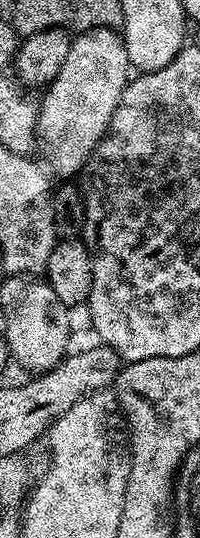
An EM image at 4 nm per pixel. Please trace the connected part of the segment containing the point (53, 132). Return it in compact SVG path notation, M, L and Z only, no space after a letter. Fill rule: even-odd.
M90 29L71 40L64 67L60 67L56 79L46 87L38 106L37 144L40 151L42 147L54 177L70 179L73 173L75 176L85 169L87 159L108 131L120 95L124 95L131 77L126 42L119 30Z

